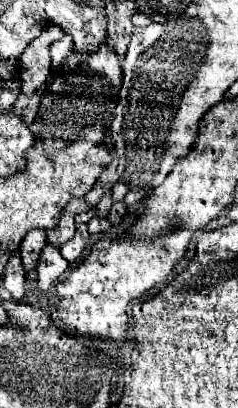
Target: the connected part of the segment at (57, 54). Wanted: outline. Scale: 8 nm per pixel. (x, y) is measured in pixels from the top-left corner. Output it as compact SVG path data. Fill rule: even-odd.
M64 35L60 41L56 41L50 47L50 55L52 55L52 75L56 75L58 69L62 69L62 63L68 55L72 55L72 37Z

